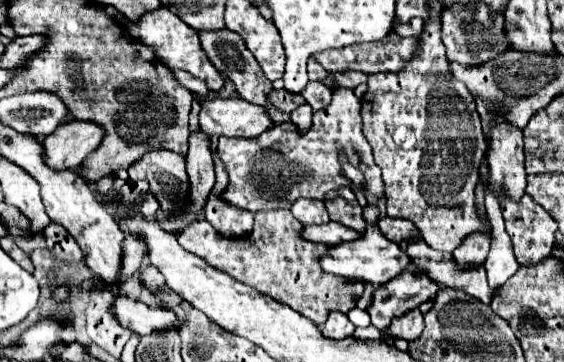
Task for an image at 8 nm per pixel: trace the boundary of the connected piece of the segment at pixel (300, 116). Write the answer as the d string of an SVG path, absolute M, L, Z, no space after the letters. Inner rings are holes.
M305 103L305 105L301 105L301 107L297 107L293 113L291 113L291 121L293 121L293 125L297 127L297 133L307 133L309 131L309 127L311 127L311 117L313 117L313 111L309 109L309 105Z

